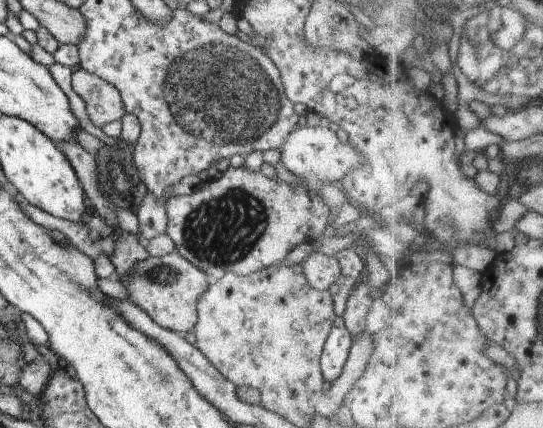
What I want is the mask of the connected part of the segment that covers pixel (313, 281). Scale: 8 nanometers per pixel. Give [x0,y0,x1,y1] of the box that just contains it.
[301,252,340,290]

